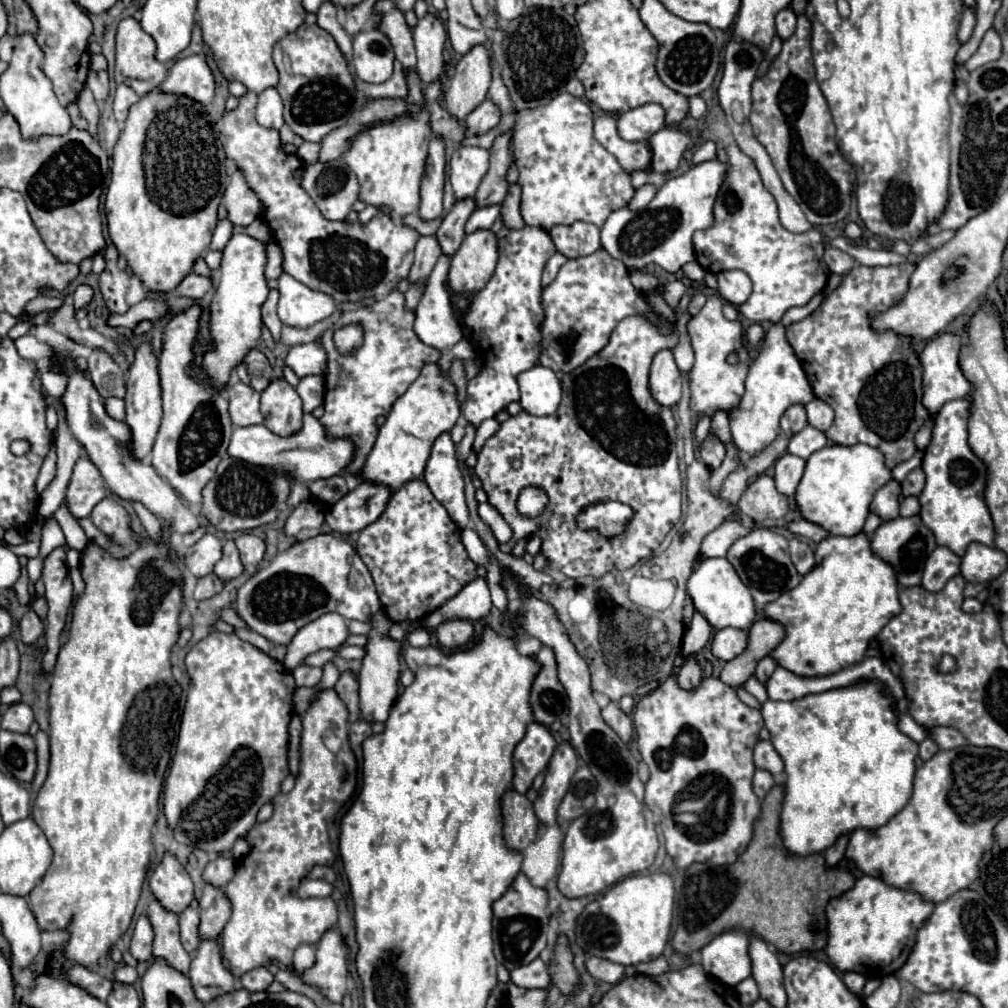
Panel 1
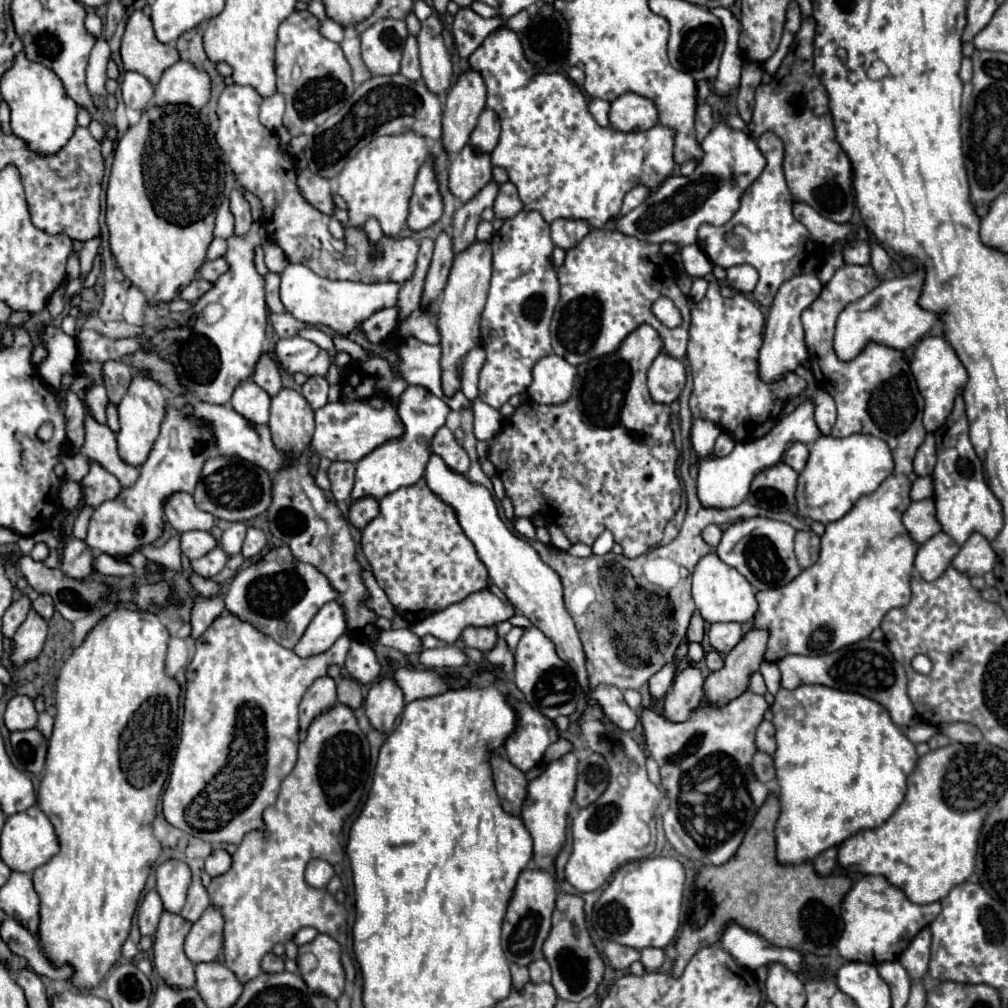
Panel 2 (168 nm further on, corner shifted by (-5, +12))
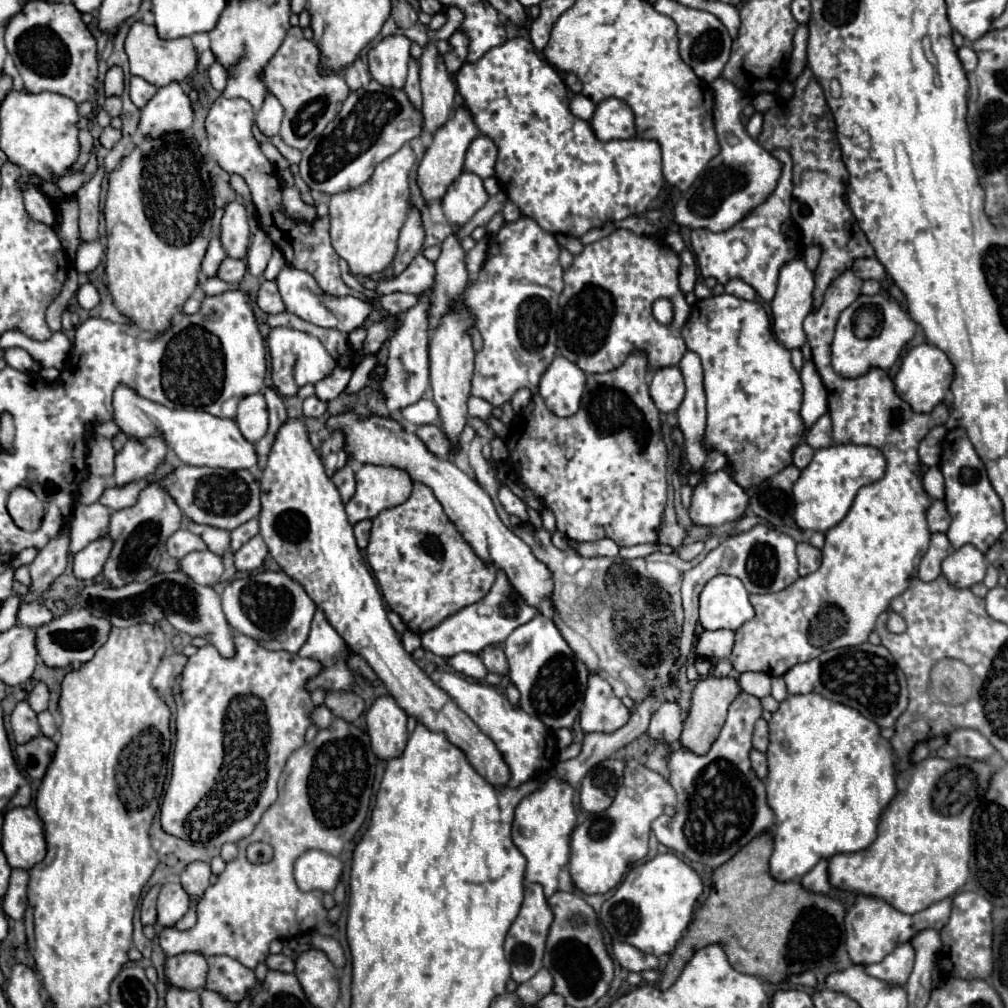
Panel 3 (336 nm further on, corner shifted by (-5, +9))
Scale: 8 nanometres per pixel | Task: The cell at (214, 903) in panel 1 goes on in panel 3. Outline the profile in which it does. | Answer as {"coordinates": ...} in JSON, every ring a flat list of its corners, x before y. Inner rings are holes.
{"coordinates":[[185,952,165,960,167,982,179,988,203,988,209,966,201,952]]}

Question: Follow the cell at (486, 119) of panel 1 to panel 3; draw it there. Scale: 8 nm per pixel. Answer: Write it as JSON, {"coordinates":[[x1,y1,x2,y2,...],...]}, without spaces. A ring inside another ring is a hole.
{"coordinates":[[479,134,471,146,467,148,467,156,465,156,465,168,467,172,475,172,481,178,489,178,493,176,493,166,497,160,497,146,491,138,485,138,483,134]]}

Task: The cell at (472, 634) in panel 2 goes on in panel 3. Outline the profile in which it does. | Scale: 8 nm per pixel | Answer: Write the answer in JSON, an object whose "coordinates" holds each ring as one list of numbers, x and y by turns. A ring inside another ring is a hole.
{"coordinates":[[489,646,489,650,483,650,481,654,483,664,487,666,489,672,497,672,497,674,507,674,507,660,505,660,505,652,501,646]]}

